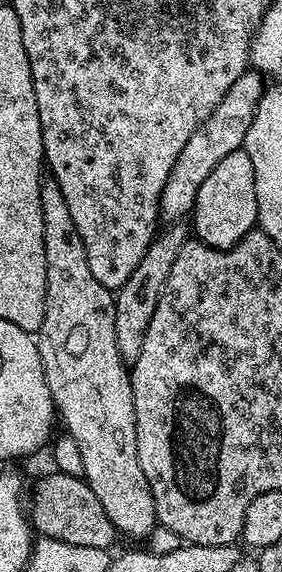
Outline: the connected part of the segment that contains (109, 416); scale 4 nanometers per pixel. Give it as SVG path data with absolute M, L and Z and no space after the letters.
M52 178L41 181L39 202L43 206L43 254L47 254L47 290L41 328L35 334L39 358L43 362L43 374L51 390L56 415L65 423L64 431L75 438L79 455L83 457L83 479L99 498L116 531L123 537L148 537L151 529L158 527L157 511L151 494L151 486L139 466L137 457L137 431L135 430L135 402L130 369L119 354L115 342L115 296L110 289L98 282L87 263L87 250L83 250L83 238L75 230L71 210L59 190L59 182Z

